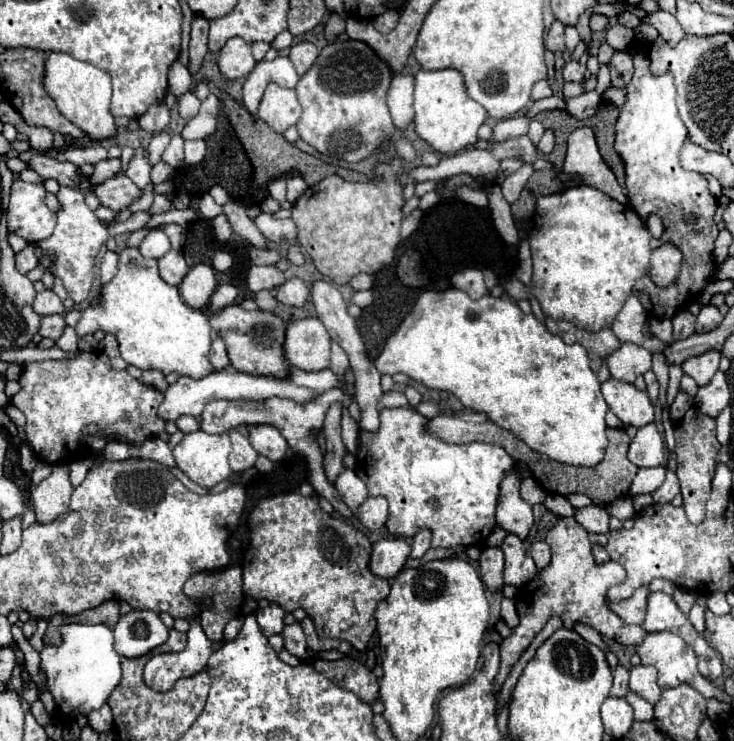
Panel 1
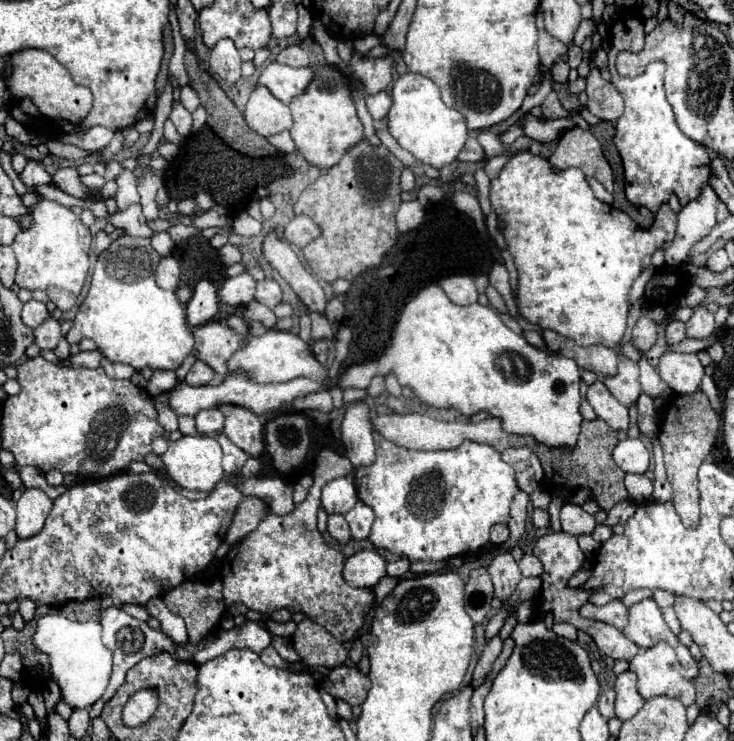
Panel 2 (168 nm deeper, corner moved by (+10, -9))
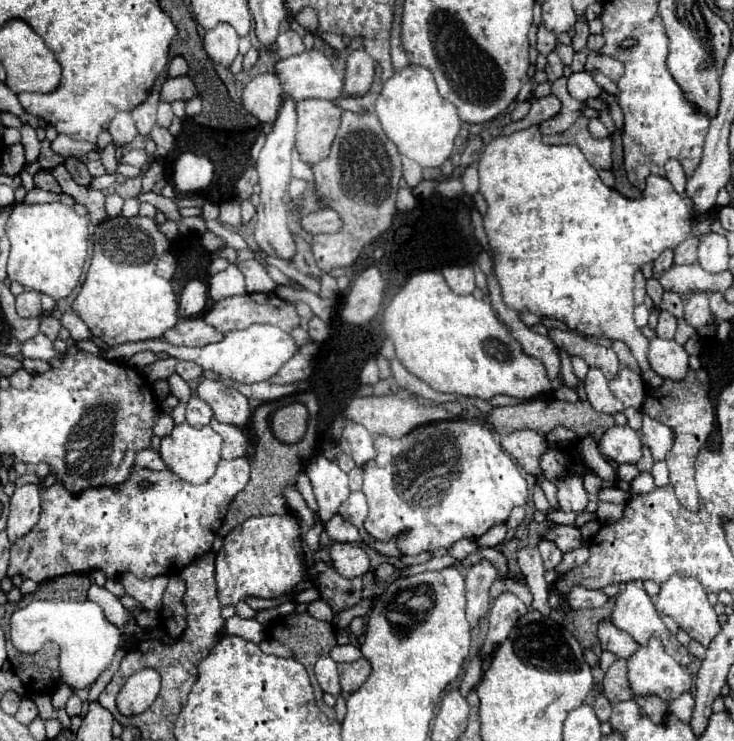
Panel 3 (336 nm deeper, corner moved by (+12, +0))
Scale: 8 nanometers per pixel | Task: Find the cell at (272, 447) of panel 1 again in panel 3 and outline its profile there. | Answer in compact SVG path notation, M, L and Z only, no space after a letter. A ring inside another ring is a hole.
M202 379L198 383L196 395L212 407L214 417L220 423L244 427L250 419L248 399L242 393L238 393L234 387L226 387L222 381Z

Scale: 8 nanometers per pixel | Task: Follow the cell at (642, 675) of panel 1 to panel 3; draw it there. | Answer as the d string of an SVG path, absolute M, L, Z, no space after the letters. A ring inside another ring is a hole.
M616 659L610 669L606 671L604 675L604 681L602 681L602 693L608 695L608 701L612 705L620 703L620 701L626 701L626 699L632 699L632 691L628 687L628 679L626 679L626 661L624 659Z

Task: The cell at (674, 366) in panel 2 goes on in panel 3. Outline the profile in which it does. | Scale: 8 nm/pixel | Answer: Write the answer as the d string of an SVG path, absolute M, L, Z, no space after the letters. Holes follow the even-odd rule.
M652 337L648 341L648 361L652 371L664 379L680 381L688 371L688 353L676 341Z

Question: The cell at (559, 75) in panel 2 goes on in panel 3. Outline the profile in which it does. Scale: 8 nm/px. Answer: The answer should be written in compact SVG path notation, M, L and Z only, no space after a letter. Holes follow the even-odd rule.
M552 51L548 55L548 65L546 65L546 75L548 81L556 81L563 76L564 64L560 61L560 57L556 55L556 51Z

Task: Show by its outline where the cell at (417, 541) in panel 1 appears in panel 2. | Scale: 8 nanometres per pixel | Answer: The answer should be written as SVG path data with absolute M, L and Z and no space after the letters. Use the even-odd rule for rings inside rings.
M398 558L388 564L388 576L404 576L408 572L408 568L410 568L410 560Z

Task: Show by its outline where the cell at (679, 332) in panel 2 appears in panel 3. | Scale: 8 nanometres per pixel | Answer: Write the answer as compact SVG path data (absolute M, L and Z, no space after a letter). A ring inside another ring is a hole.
M660 311L656 335L662 339L674 339L674 331L676 331L676 317L670 315L668 311Z

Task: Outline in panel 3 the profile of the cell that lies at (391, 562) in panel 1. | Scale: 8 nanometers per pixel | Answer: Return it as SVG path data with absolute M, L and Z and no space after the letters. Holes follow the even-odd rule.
M332 541L330 559L336 571L344 577L360 577L370 569L366 551L362 551L358 545L352 545L352 543Z

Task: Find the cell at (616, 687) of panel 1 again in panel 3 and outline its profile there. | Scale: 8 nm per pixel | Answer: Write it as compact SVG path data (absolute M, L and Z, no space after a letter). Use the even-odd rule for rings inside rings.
M598 695L594 701L594 711L596 711L596 717L600 721L608 721L610 713L612 713L612 705L608 703L608 699L604 695Z

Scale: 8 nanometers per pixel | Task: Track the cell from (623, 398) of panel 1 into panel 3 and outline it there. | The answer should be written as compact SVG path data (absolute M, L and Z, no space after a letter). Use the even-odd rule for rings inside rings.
M590 369L584 377L584 389L588 393L588 401L594 407L594 411L600 413L618 413L624 411L624 405L614 397L614 393L608 387L608 379L602 375L600 369Z

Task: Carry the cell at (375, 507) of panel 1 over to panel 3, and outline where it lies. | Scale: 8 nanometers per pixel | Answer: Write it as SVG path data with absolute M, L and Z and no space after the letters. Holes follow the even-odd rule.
M350 493L350 497L340 505L338 515L342 515L346 521L350 521L352 525L356 525L358 529L362 529L362 523L368 515L368 505L366 505L366 497L364 493Z

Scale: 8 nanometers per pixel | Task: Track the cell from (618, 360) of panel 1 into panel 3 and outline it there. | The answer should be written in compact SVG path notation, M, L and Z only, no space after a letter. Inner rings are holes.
M622 369L616 379L610 381L612 393L624 403L624 407L642 407L644 401L644 383L642 377L630 369Z

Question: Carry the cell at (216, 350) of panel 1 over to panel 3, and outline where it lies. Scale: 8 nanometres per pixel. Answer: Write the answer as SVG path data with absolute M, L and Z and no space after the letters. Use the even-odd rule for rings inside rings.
M178 361L176 373L178 373L184 381L192 381L192 379L198 379L198 377L202 375L202 367L198 367L198 365L192 363L192 361Z

